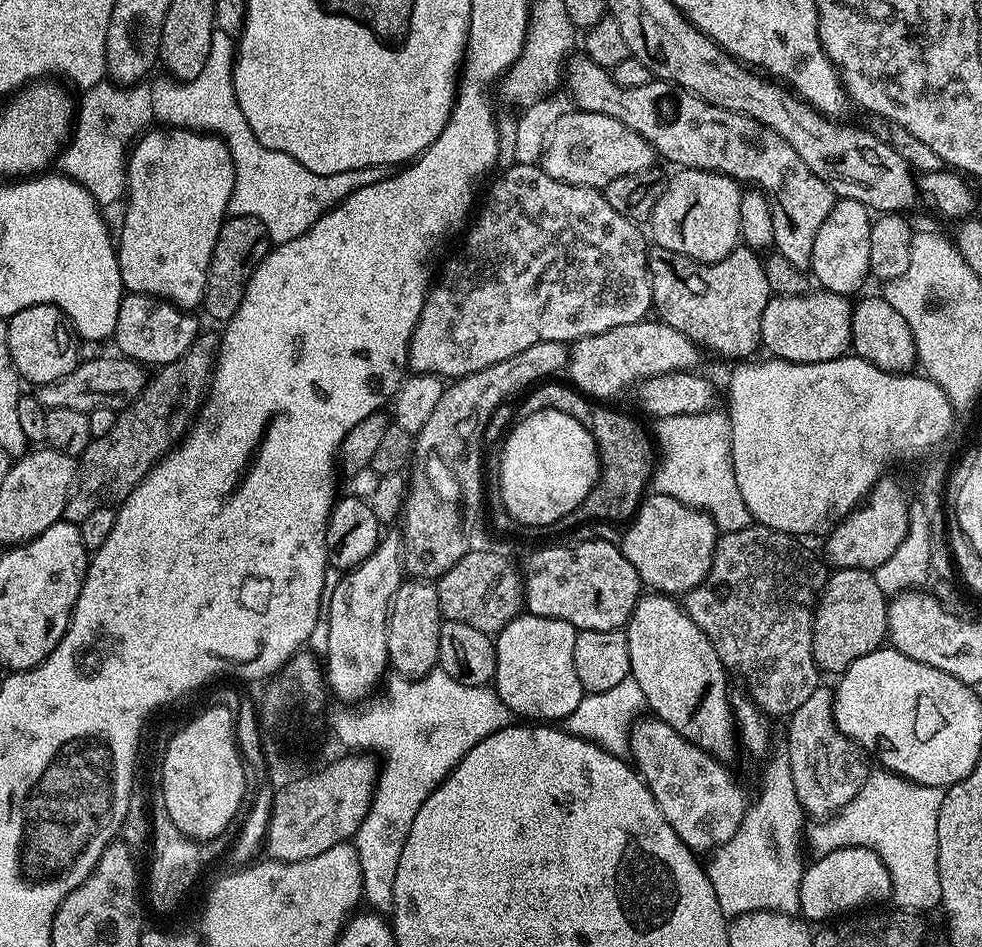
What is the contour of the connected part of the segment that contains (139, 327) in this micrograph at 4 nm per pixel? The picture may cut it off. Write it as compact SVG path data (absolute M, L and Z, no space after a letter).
M128 292L120 299L114 333L114 341L120 347L117 348L119 355L145 366L163 366L174 362L174 358L182 358L202 331L202 325L192 316L195 315L191 311L179 308L168 300Z

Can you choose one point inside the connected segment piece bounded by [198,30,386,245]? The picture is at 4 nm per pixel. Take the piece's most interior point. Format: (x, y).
(268, 185)

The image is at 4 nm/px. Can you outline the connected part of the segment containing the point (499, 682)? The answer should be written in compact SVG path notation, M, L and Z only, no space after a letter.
M521 614L515 616L501 632L495 633L494 691L513 717L525 716L528 722L563 722L567 716L574 714L578 702L582 702L586 695L582 682L578 682L578 670L574 670L574 638L577 631L570 622Z

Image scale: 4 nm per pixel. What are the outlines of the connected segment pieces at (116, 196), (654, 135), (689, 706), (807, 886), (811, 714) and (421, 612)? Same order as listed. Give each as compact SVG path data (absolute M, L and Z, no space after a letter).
M101 82L83 89L81 96L74 112L72 135L58 157L59 171L90 190L97 204L119 205L126 196L126 157L137 137L154 120L151 90L144 82L127 86Z
M585 54L573 55L567 61L566 91L579 111L606 114L610 118L618 118L622 126L630 126L634 134L650 142L657 157L664 159L665 156L670 163L680 168L705 168L708 172L722 172L731 180L755 186L768 197L772 206L775 251L799 268L807 269L811 265L814 238L818 235L822 222L826 222L826 214L830 214L837 197L832 196L833 185L818 178L818 174L814 174L814 170L810 170L810 166L806 166L806 162L798 158L798 150L794 150L794 146L790 146L790 142L786 142L782 134L774 134L770 126L762 126L762 122L754 118L743 116L734 110L722 110L722 106L714 106L698 98L693 92L687 92L665 80L654 78L646 82L646 86L620 88L612 81L609 69L603 68Z
M644 594L637 600L626 627L626 642L630 648L631 679L638 682L644 695L645 705L657 720L666 722L682 738L694 746L706 750L717 760L724 762L735 748L738 748L738 729L734 719L734 709L728 692L730 673L725 668L718 650L710 638L689 618L688 613L673 597L663 594Z
M842 847L817 857L805 867L800 880L799 913L811 923L826 922L851 913L850 910L889 899L891 892L889 871L876 852L868 847Z
M821 686L794 710L788 724L788 749L786 755L789 758L789 770L794 776L794 786L801 808L812 818L831 818L845 808L852 801L854 794L862 790L862 786L868 781L870 767L864 759L865 753L856 741L843 736L836 728L836 723L832 717L832 692L827 687Z
M415 578L401 583L392 599L392 611L388 614L386 650L391 671L405 680L417 680L433 671L440 663L438 638L440 637L440 603L436 584Z

